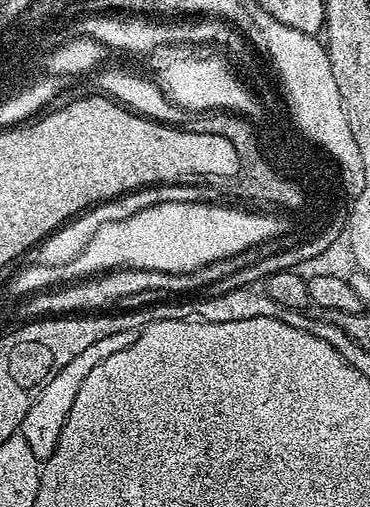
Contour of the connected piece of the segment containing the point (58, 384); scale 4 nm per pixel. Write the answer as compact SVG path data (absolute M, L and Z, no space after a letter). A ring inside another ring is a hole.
M126 329L125 332L115 332L110 336L105 336L102 340L97 340L84 351L79 352L72 360L65 364L61 371L57 372L53 379L49 380L49 384L42 389L41 395L38 396L32 408L25 414L20 426L19 432L29 443L29 448L33 454L45 460L53 452L56 447L57 440L60 438L61 428L64 427L65 420L68 419L68 414L73 408L73 401L77 398L77 391L81 386L81 381L89 376L89 372L101 364L108 356L113 356L116 352L121 352L124 348L129 348L137 340L140 329Z

